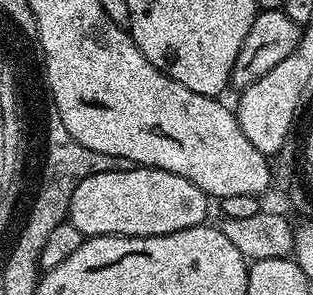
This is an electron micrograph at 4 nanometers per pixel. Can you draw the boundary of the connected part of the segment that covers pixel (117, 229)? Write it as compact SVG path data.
M131 166L128 170L112 170L92 174L72 190L68 222L80 230L83 238L91 236L159 236L172 234L176 230L196 228L203 223L206 216L208 197L201 192L188 178L180 178L180 174L172 174L159 168L143 168Z

